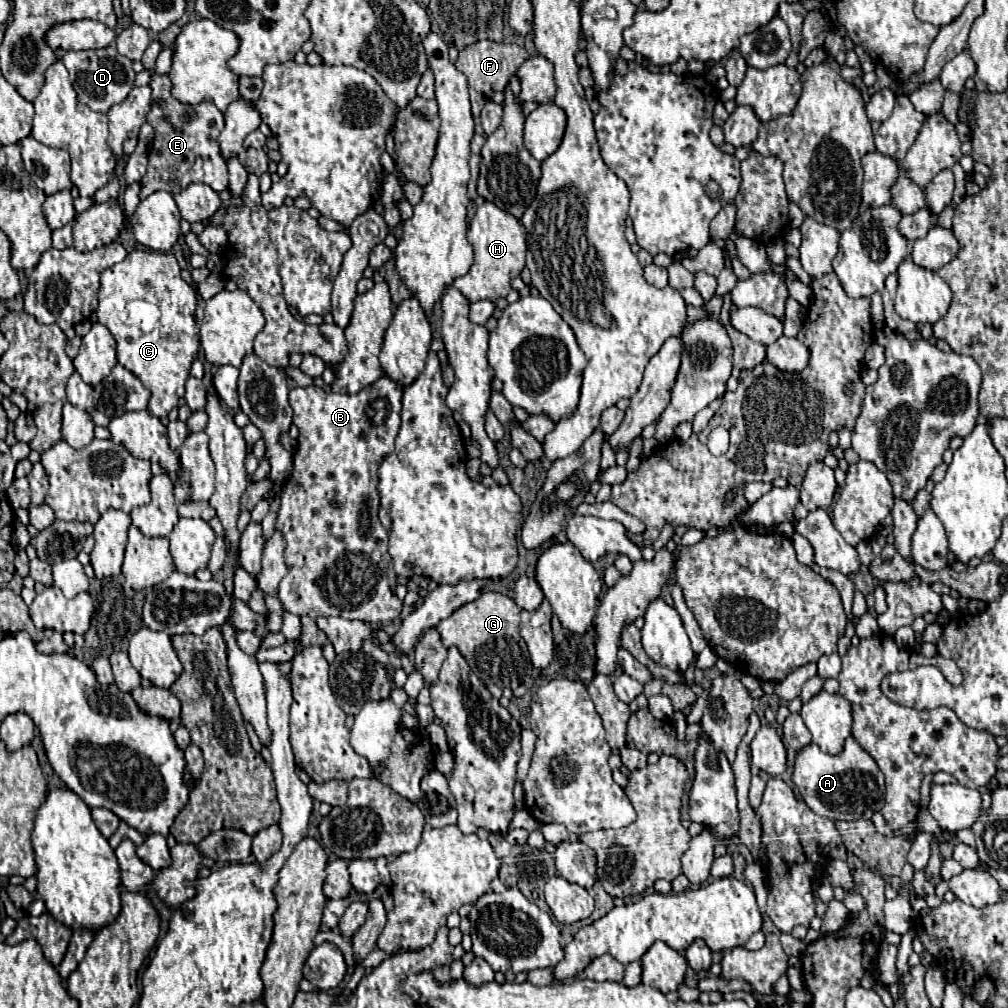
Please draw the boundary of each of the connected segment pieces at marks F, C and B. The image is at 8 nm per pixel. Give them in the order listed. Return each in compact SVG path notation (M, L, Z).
M479 40L477 44L471 44L471 46L467 46L465 50L459 52L459 58L457 58L455 66L469 80L473 116L479 116L481 108L485 106L485 102L491 100L493 92L505 90L505 84L509 82L509 78L515 74L515 70L527 58L531 58L531 54L523 46L519 46L519 44L505 44L505 42L491 42L491 40Z
M133 250L127 258L101 274L101 290L99 290L99 308L97 316L103 326L109 328L113 338L117 340L117 362L133 372L145 388L151 392L147 412L157 418L165 418L185 394L185 382L189 378L189 370L193 360L201 350L199 340L199 324L195 320L197 298L191 286L181 278L181 268L173 254L153 252L153 250Z
M381 378L375 384L363 388L357 394L337 394L337 392L325 392L323 388L317 386L307 386L307 388L293 388L289 392L289 402L293 408L293 424L299 428L299 438L297 438L297 450L293 454L293 472L289 476L289 480L283 484L281 490L281 504L277 510L277 522L275 528L283 534L285 538L285 562L289 566L287 576L281 580L279 590L277 590L277 598L281 600L283 610L295 614L295 616L309 616L309 618L317 618L317 616L341 616L341 618L349 618L349 620L361 620L367 622L371 626L383 626L389 624L391 620L395 620L401 614L403 604L399 602L399 598L395 596L395 586L397 586L397 574L393 570L393 562L391 556L387 552L387 532L381 526L377 512L379 512L379 478L377 478L377 464L381 462L383 456L387 456L393 450L395 444L395 436L399 432L401 426L401 388L391 380L391 378Z

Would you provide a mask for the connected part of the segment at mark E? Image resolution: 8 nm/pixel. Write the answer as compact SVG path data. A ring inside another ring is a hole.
M153 74L149 86L153 94L147 122L153 126L155 138L149 150L147 174L141 178L139 198L145 200L149 194L157 190L177 194L191 182L209 184L215 192L225 190L229 184L229 174L227 174L227 162L221 158L221 148L217 142L219 132L223 128L223 112L211 102L189 106L179 100L173 100L169 76Z

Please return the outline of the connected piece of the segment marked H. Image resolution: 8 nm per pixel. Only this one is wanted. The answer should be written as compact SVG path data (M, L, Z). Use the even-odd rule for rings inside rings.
M493 202L481 204L467 230L467 240L475 250L475 262L471 270L465 276L457 278L451 286L457 288L469 302L477 300L495 302L497 298L505 298L511 290L511 280L517 278L525 268L525 252L527 252L525 236L527 232L515 216L509 216L505 210L499 210Z

